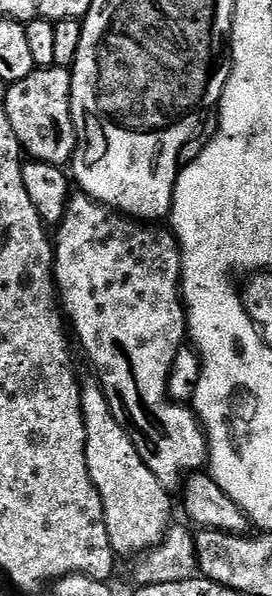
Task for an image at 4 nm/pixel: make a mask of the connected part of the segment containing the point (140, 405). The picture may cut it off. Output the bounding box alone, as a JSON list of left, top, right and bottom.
[53,193,208,489]

